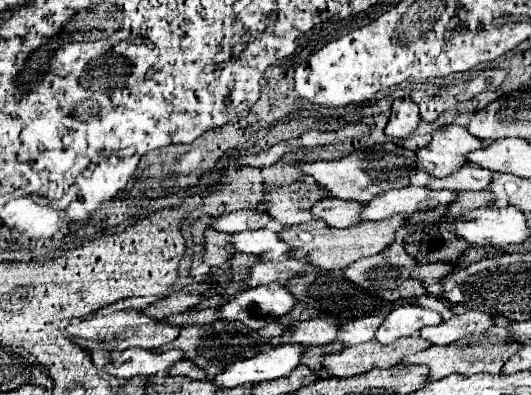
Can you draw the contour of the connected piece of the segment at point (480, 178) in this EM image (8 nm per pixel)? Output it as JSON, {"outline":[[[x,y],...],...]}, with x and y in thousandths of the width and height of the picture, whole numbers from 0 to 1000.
{"outline":[[[876,418],[864,433],[857,433],[857,443],[842,443],[842,453],[815,448],[808,458],[808,473],[846,478],[846,484],[872,484],[872,478],[906,484],[906,478],[917,478],[925,448],[928,448],[928,438],[917,428],[902,428],[895,418]]]}

